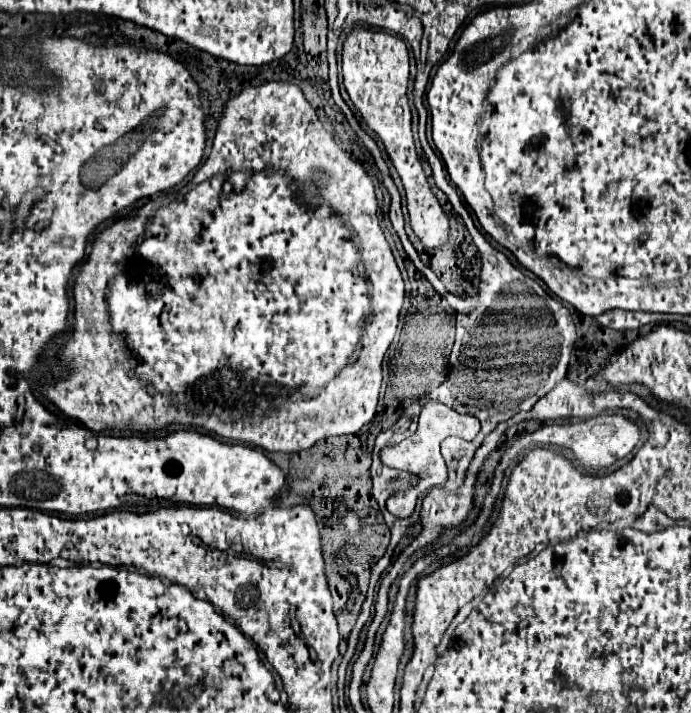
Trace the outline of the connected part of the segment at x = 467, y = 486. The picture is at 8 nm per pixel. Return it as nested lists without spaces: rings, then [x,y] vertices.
[[[466,470],[466,478],[456,494],[452,494],[446,488],[432,488],[426,494],[420,510],[420,542],[426,544],[434,534],[438,536],[442,528],[458,526],[468,516],[468,512],[472,510],[474,482],[476,476],[470,470]]]

